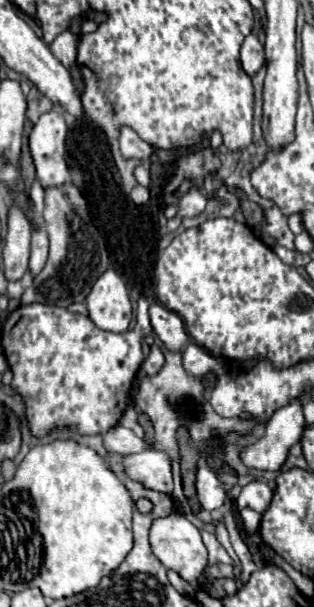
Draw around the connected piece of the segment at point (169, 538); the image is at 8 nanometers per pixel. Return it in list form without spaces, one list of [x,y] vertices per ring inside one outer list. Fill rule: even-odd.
[[[172,513],[168,517],[156,519],[150,529],[150,545],[154,547],[154,555],[160,559],[160,563],[166,569],[174,569],[176,573],[180,573],[180,577],[186,579],[188,583],[196,581],[202,575],[204,567],[208,565],[206,547],[200,539],[200,529],[192,525],[184,515]]]

